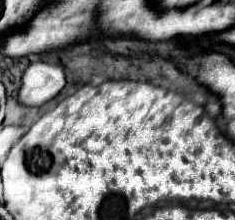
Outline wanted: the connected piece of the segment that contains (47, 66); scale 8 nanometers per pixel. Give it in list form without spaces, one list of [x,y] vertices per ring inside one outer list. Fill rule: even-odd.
[[[44,61],[30,63],[24,71],[18,99],[22,105],[40,107],[60,93],[60,89],[64,87],[64,79],[64,65]]]

